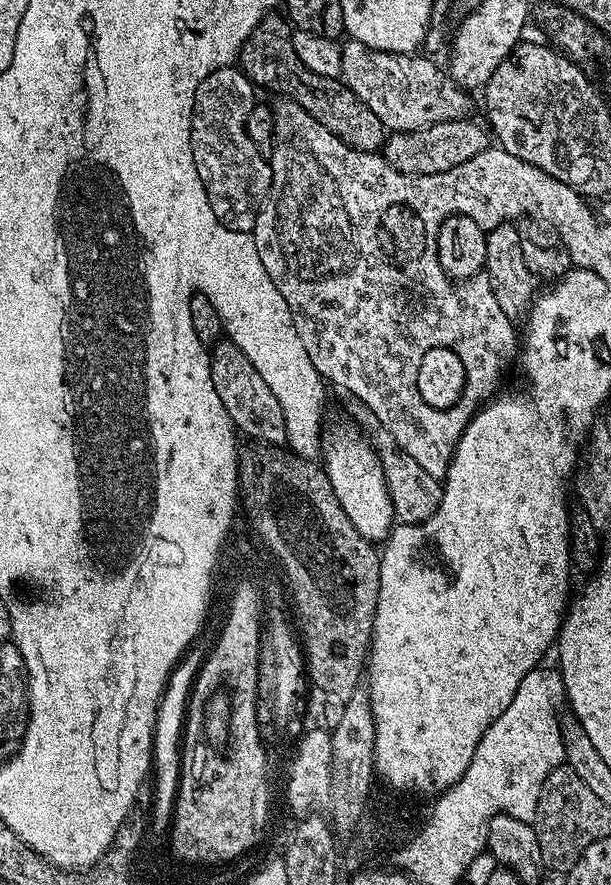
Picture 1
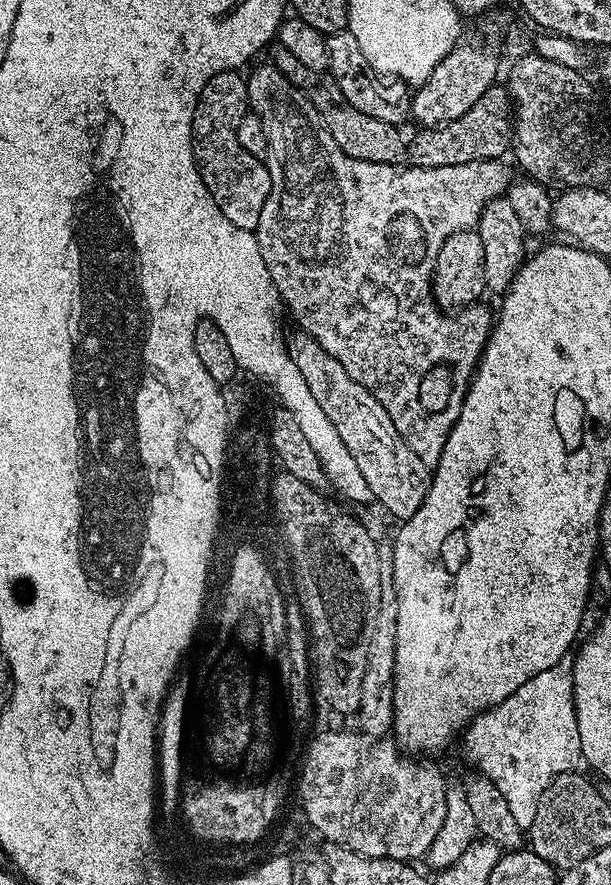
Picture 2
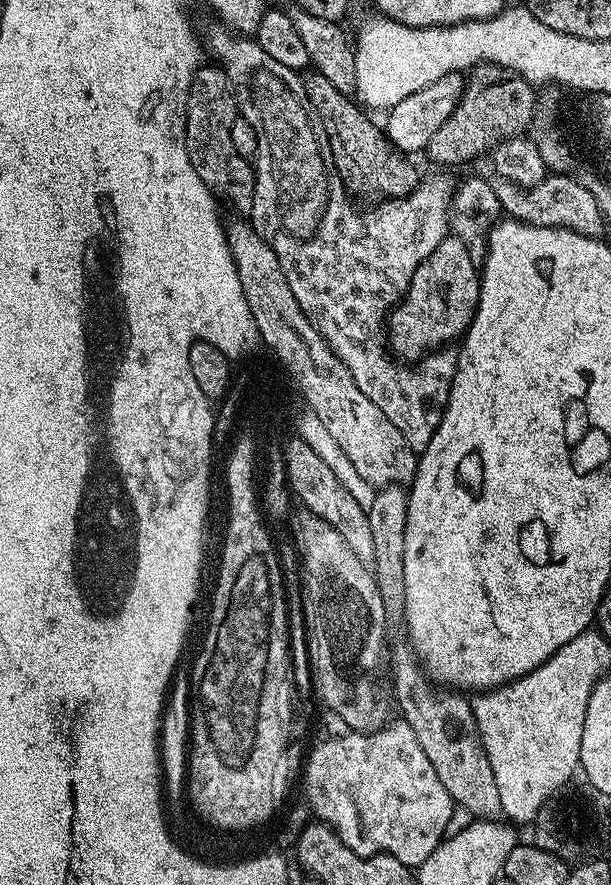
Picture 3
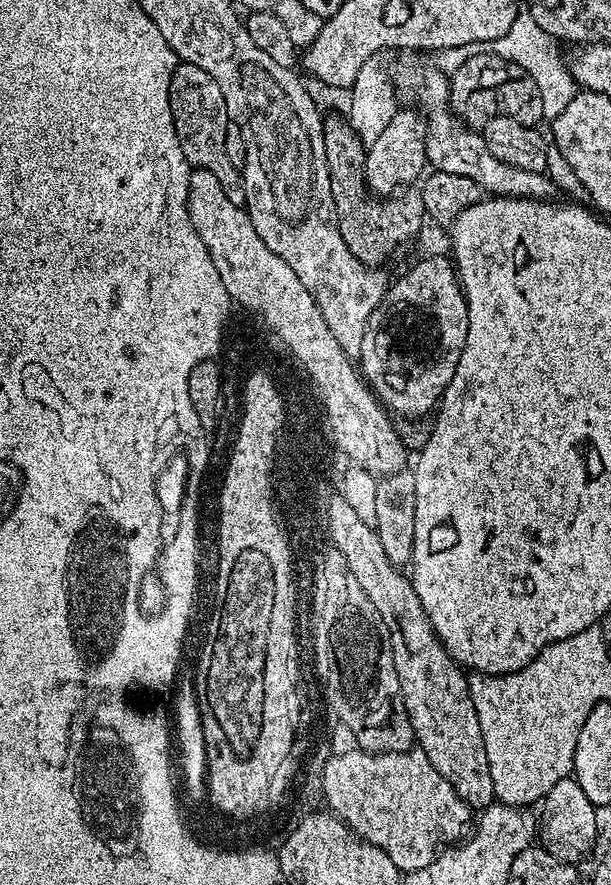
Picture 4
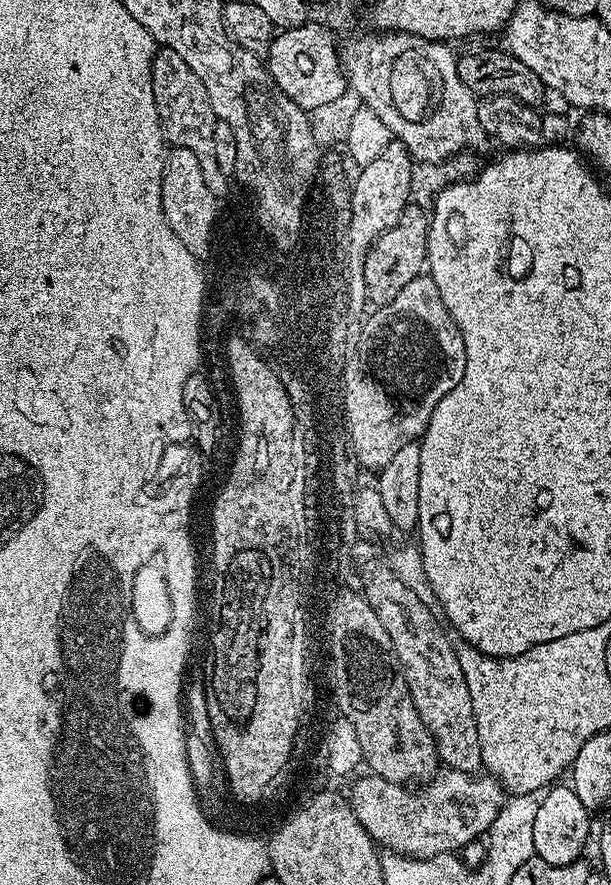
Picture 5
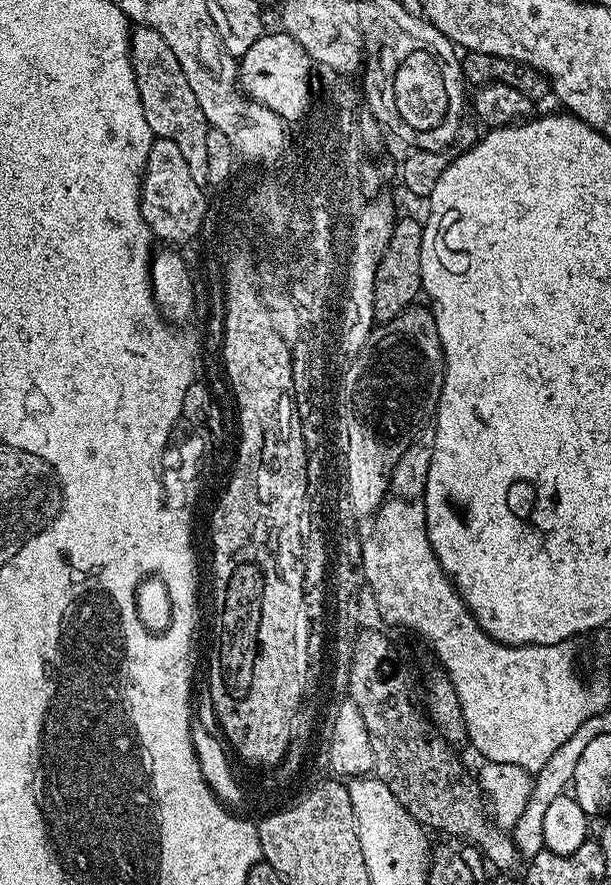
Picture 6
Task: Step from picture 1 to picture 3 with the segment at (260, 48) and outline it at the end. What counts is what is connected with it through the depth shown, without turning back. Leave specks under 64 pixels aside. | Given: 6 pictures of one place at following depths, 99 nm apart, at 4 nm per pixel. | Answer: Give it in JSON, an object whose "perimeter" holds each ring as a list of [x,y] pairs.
{"perimeter":[[[311,75],[303,79],[304,89],[326,130],[332,157],[335,158],[335,168],[343,178],[344,186],[349,193],[394,196],[414,191],[420,184],[422,172],[409,161],[411,160],[409,157],[390,147],[385,129],[381,125],[379,128],[363,112],[365,109],[352,101],[351,95],[338,91],[331,82],[326,82],[326,78],[322,75]]]}

